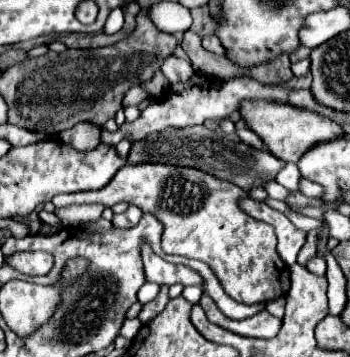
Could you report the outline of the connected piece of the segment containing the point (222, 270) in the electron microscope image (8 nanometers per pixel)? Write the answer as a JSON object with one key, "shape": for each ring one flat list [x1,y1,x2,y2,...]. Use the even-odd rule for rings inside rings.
{"shape":[[143,163,121,167,103,189,57,195,53,197,53,205,101,203,113,207,121,201,137,205,141,211,153,213,163,223,165,253,205,261,219,277,227,295,241,303,267,303,289,291,289,267,275,251,277,237,273,227,247,217,237,205,241,197,247,197,247,191,209,173,187,167]]}

